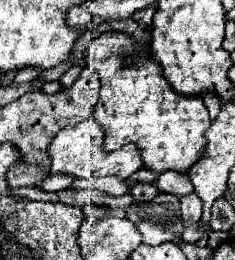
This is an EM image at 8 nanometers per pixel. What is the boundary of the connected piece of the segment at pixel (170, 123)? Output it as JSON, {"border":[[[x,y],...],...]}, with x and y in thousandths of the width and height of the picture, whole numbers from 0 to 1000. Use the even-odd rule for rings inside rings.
{"border":[[[523,127],[421,135],[362,204],[362,235],[404,258],[430,304],[430,388],[404,412],[404,465],[447,504],[438,581],[489,581],[540,550],[574,550],[609,642],[668,681],[694,658],[796,665],[855,604],[864,519],[898,481],[898,450],[864,381],[779,381],[745,365],[694,296],[685,258],[651,227],[591,227],[600,181]],[[566,219],[583,242],[532,258],[532,227]]]}

